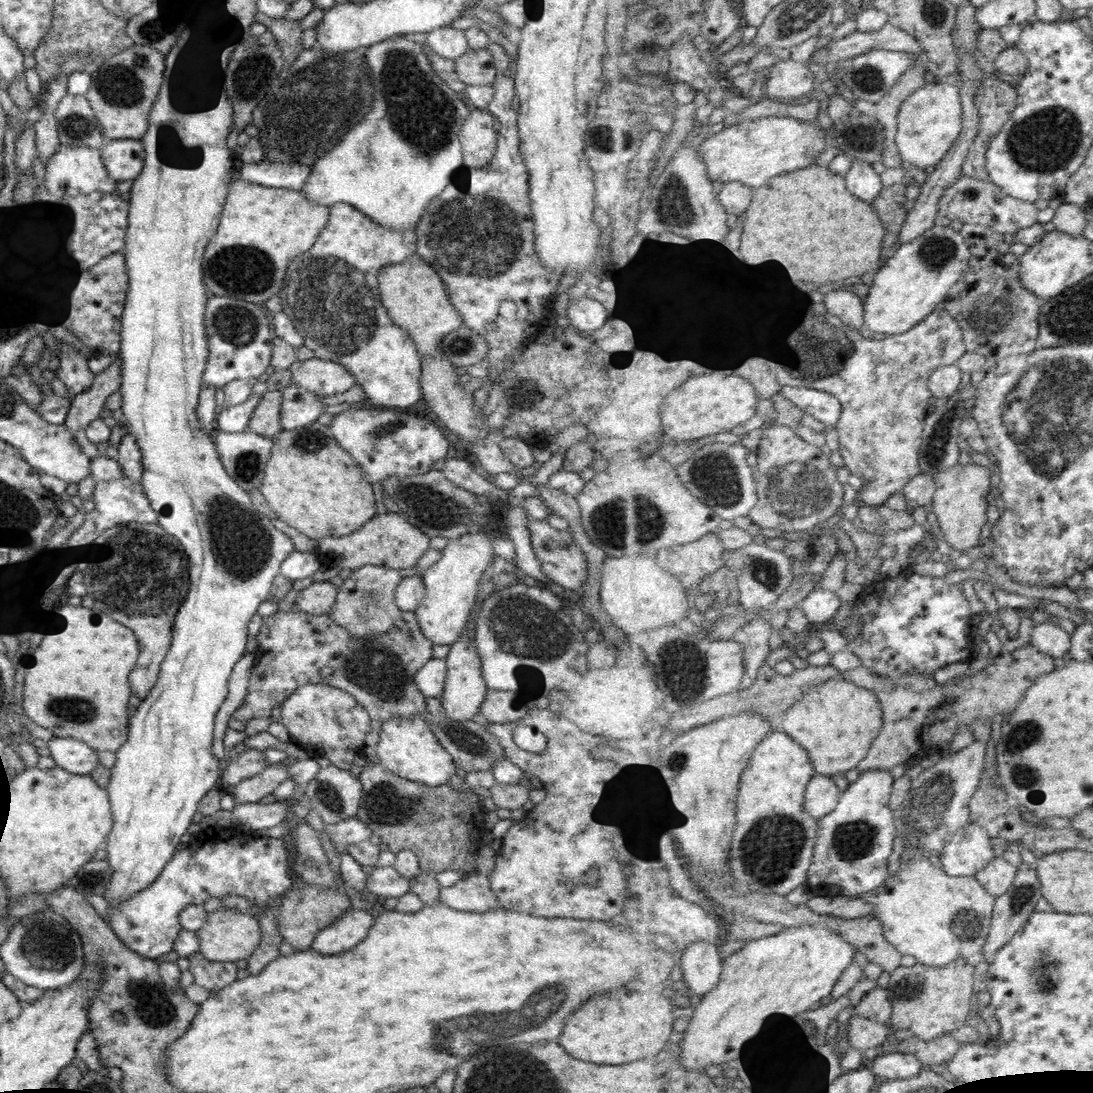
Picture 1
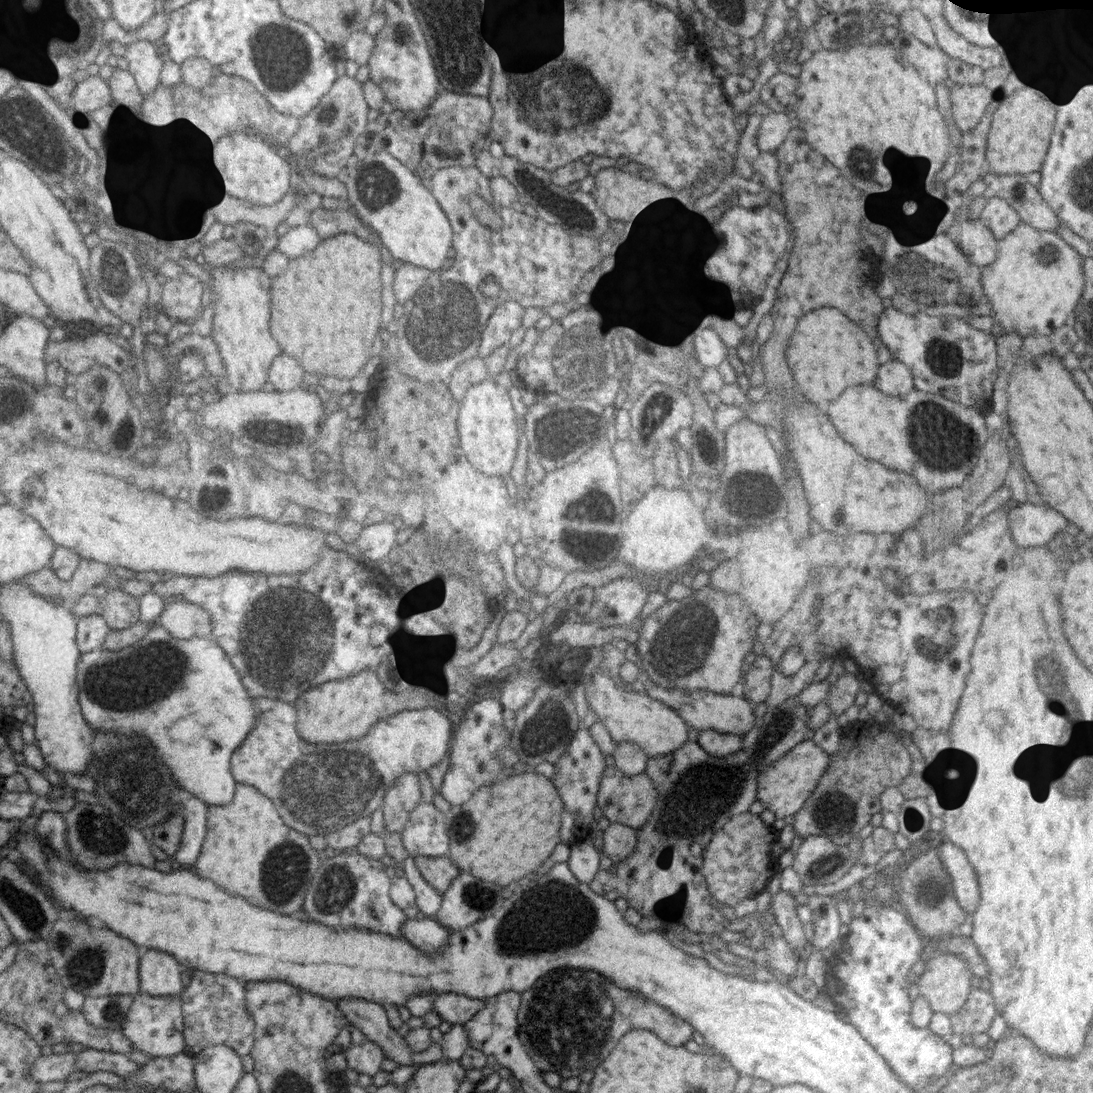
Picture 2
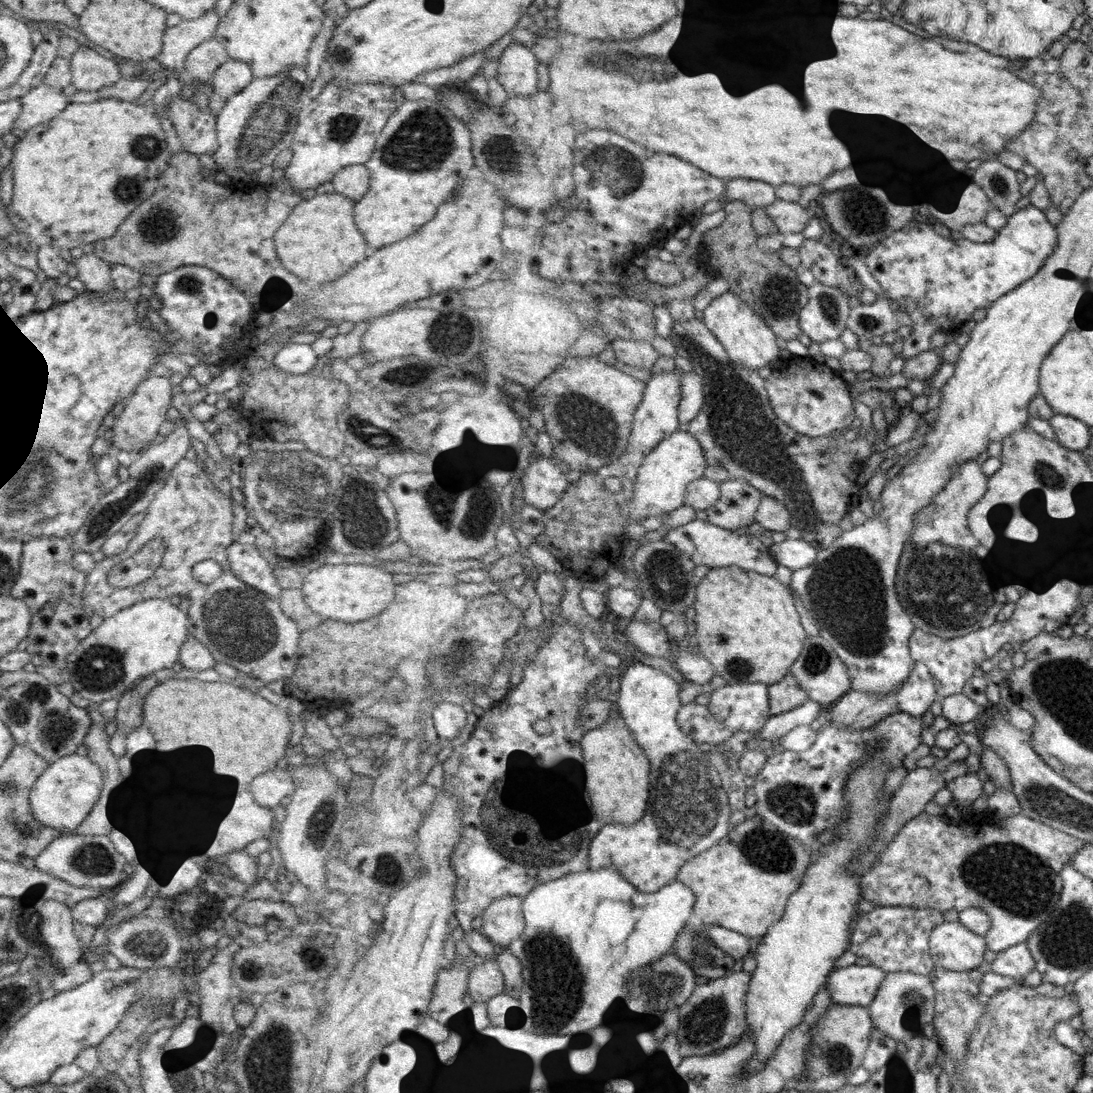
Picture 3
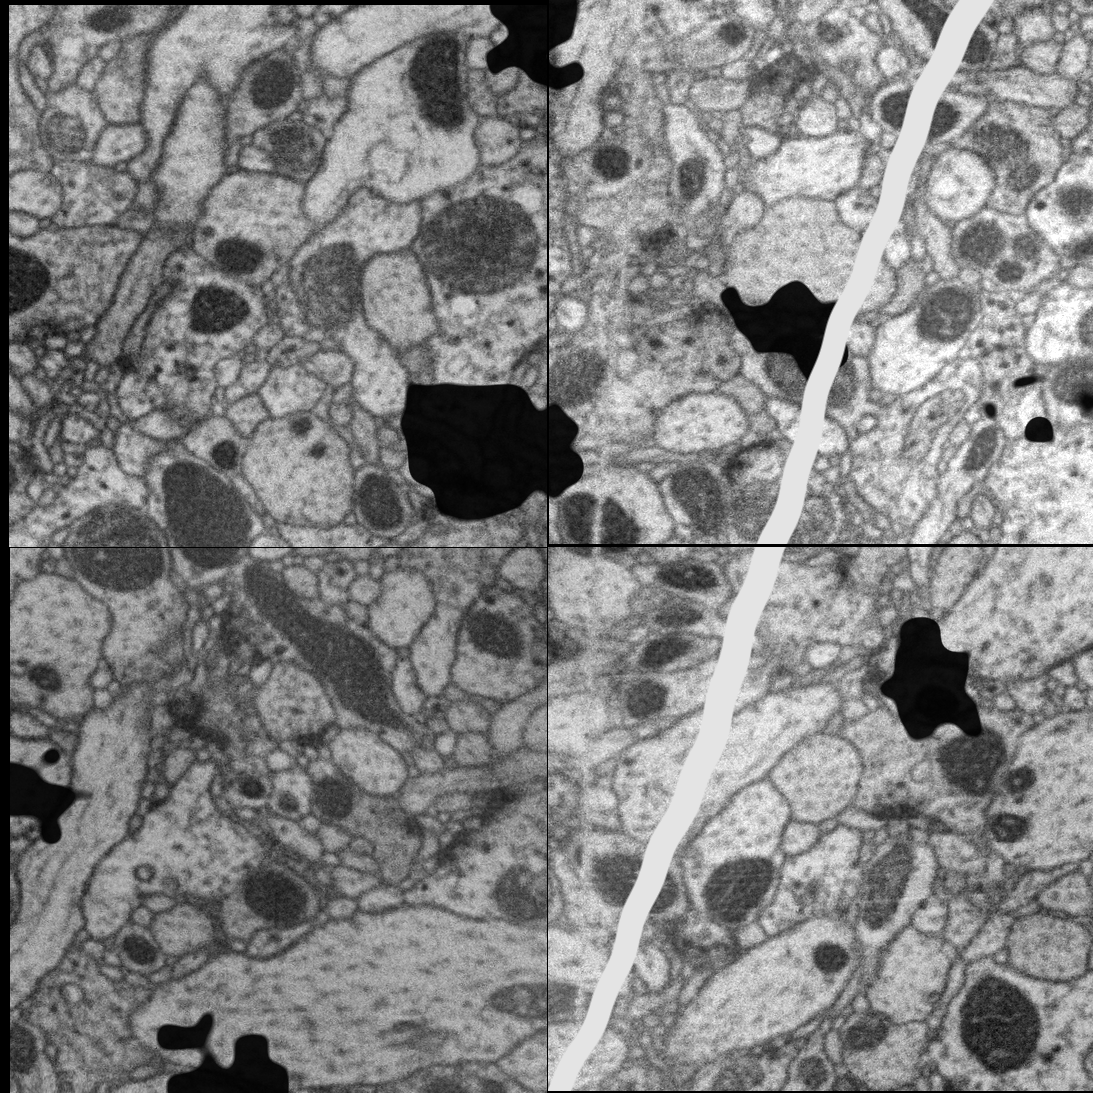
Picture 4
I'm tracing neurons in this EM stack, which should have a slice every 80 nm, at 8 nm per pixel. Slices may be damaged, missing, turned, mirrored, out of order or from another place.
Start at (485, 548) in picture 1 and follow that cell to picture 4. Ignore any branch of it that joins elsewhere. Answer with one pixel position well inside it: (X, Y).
(407, 600)

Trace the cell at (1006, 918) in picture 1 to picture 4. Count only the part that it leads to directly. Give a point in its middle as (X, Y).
(993, 938)

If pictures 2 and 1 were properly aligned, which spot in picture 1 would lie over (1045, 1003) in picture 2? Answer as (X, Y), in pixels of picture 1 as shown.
(229, 1043)

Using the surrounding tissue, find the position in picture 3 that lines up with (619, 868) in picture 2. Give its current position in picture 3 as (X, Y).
(804, 518)

